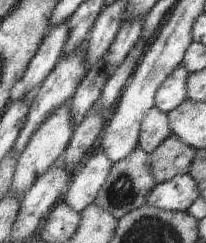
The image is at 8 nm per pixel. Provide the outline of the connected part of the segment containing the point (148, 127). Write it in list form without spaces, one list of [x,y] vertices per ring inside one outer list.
[[[152,107],[142,119],[138,144],[147,153],[156,150],[161,142],[164,142],[172,134],[168,117],[165,112]]]

